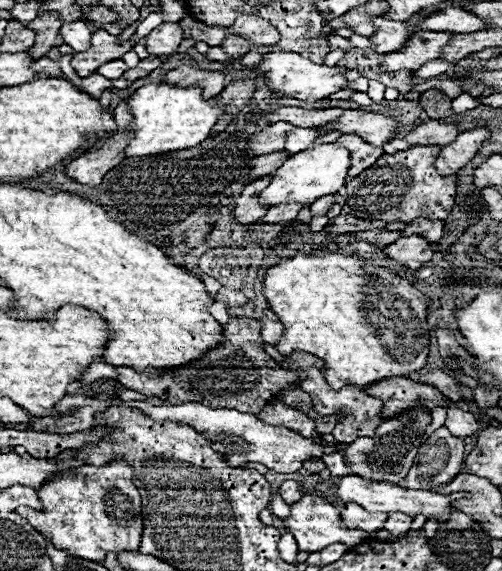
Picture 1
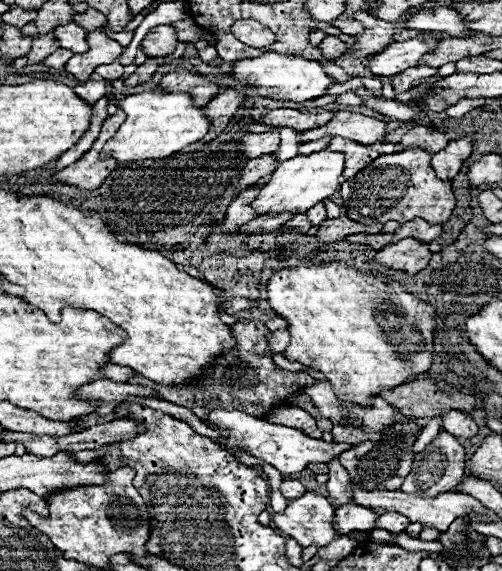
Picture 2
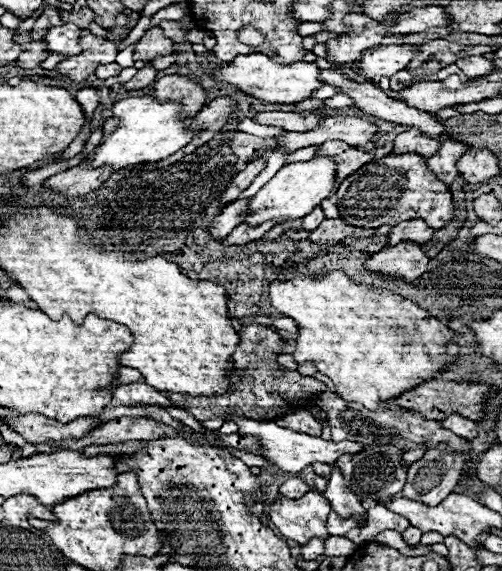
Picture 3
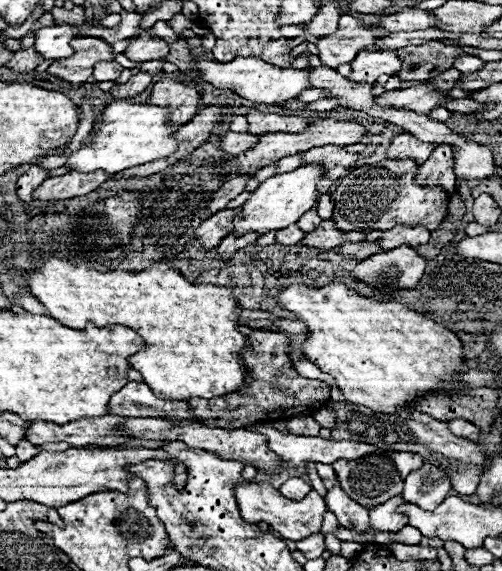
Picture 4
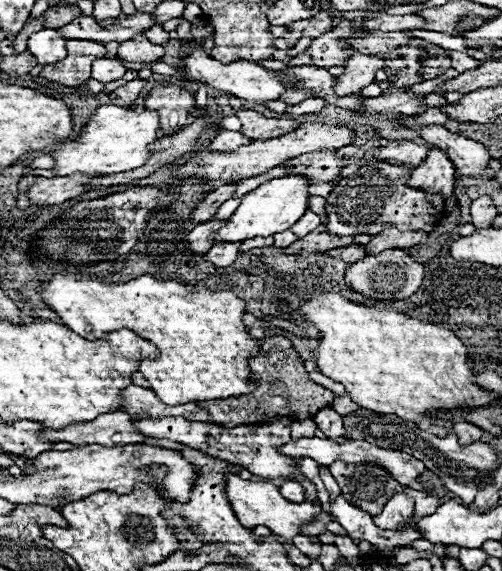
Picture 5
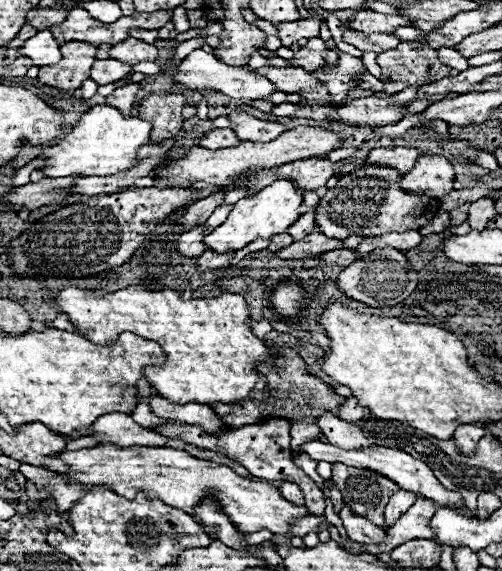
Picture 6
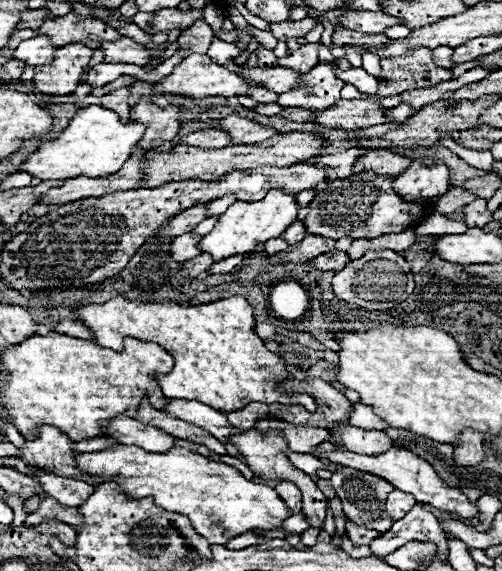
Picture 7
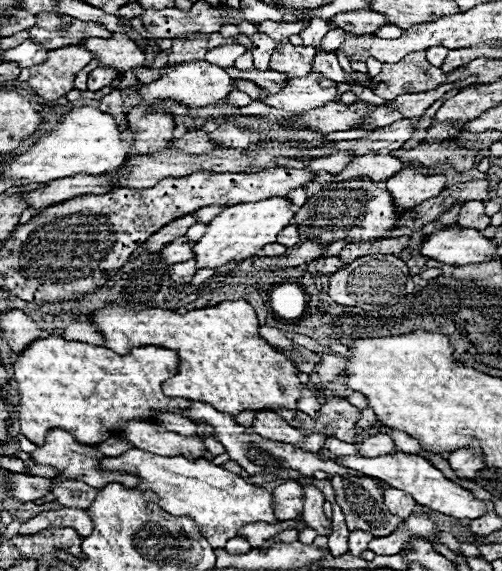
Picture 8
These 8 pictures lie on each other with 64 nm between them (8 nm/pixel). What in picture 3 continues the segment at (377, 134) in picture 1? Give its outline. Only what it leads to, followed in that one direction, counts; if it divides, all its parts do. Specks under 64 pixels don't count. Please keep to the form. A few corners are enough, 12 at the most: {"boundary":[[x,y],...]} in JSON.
{"boundary":[[326,116],[310,132],[276,136],[276,148],[296,152],[340,140],[352,146],[376,136],[376,124],[356,116]]}

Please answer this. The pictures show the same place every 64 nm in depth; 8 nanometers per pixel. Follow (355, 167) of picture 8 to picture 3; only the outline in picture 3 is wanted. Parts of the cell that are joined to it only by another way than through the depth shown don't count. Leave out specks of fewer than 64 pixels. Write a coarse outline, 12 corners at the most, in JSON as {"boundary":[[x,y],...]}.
{"boundary":[[418,130],[396,136],[392,154],[416,152],[434,156],[440,140],[424,138]]}

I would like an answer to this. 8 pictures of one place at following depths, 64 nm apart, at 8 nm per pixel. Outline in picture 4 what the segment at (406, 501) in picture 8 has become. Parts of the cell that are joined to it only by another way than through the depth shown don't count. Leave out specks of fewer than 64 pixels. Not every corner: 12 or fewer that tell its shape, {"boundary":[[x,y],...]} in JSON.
{"boundary":[[402,496],[370,510],[370,528],[398,532],[408,516],[398,512]]}

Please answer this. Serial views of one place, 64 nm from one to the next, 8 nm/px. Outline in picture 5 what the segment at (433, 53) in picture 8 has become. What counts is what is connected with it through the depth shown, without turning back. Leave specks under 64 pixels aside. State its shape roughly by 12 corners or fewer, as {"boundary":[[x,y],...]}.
{"boundary":[[446,50],[452,68],[458,72],[472,70],[476,64],[468,54]]}

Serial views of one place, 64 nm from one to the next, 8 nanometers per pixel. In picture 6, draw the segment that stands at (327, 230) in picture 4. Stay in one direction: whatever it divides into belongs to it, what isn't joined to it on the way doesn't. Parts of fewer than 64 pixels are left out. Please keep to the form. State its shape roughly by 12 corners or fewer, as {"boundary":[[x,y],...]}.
{"boundary":[[312,232],[278,250],[280,260],[316,258],[342,248],[342,240]]}

